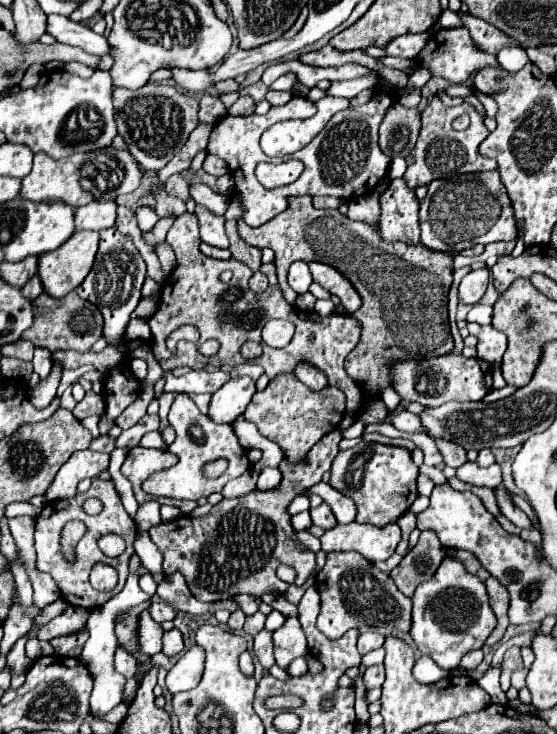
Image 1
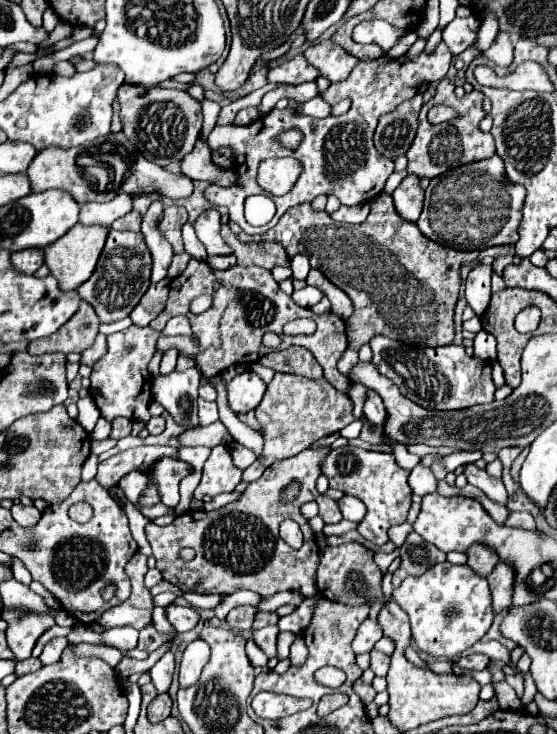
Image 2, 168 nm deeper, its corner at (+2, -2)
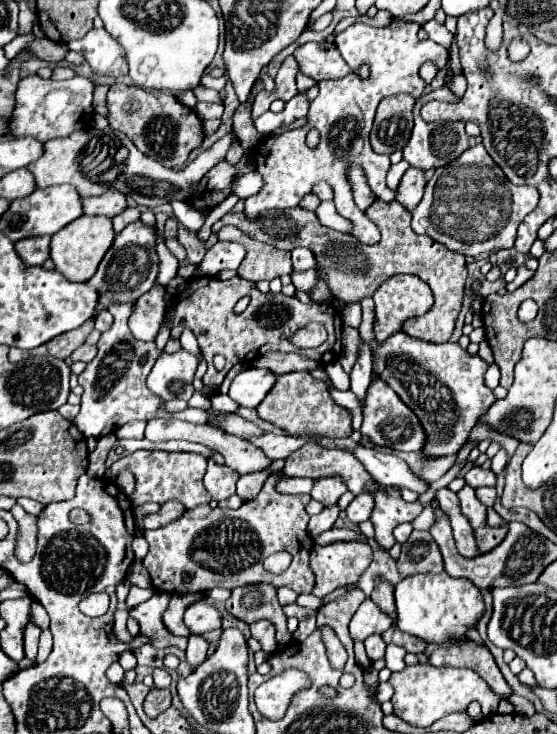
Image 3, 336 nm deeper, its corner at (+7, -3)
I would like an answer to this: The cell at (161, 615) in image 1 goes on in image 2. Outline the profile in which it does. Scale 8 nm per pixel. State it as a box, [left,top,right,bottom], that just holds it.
[167,605,199,631]

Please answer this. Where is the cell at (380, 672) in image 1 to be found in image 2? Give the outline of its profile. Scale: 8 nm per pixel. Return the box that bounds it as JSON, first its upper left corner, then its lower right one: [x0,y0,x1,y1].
[371,649,389,675]

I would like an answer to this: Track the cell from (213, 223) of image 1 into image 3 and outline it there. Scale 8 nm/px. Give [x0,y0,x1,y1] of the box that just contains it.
[198,242,246,276]

